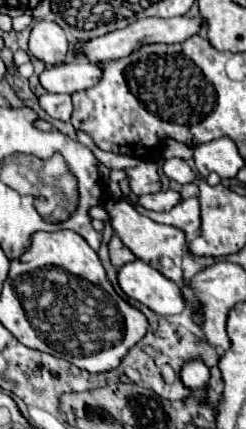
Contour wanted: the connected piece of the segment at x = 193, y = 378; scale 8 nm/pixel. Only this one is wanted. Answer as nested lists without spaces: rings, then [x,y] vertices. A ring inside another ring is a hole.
[[[193,358],[193,360],[187,360],[183,366],[181,366],[181,372],[179,372],[179,380],[185,388],[193,390],[199,398],[201,398],[201,404],[205,394],[207,394],[207,382],[211,378],[211,372],[209,368],[205,366],[205,362],[201,358]]]

